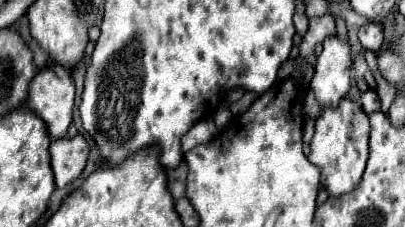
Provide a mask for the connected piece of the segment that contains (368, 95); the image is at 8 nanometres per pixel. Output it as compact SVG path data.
M371 88L363 90L363 92L361 92L361 106L363 106L363 110L365 110L367 114L381 110L381 102L379 102L377 92L375 92L375 90L371 90Z

